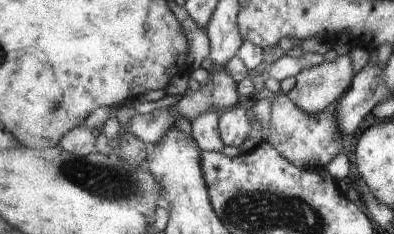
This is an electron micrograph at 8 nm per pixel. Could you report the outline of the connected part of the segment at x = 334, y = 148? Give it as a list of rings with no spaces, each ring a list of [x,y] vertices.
[[[285,94],[276,95],[271,105],[271,118],[266,142],[273,145],[276,151],[283,155],[291,164],[300,169],[316,169],[327,166],[338,154],[347,154],[350,139],[345,138],[340,131],[334,112],[323,111],[317,116],[308,115],[304,110],[295,106],[294,102]]]

